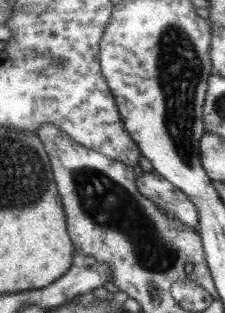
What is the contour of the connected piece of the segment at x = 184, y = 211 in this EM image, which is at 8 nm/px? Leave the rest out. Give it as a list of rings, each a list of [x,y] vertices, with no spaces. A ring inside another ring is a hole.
[[[138,170],[136,183],[141,194],[149,197],[166,215],[176,216],[182,224],[196,228],[200,226],[200,210],[182,189],[174,186],[166,177],[156,171]]]

